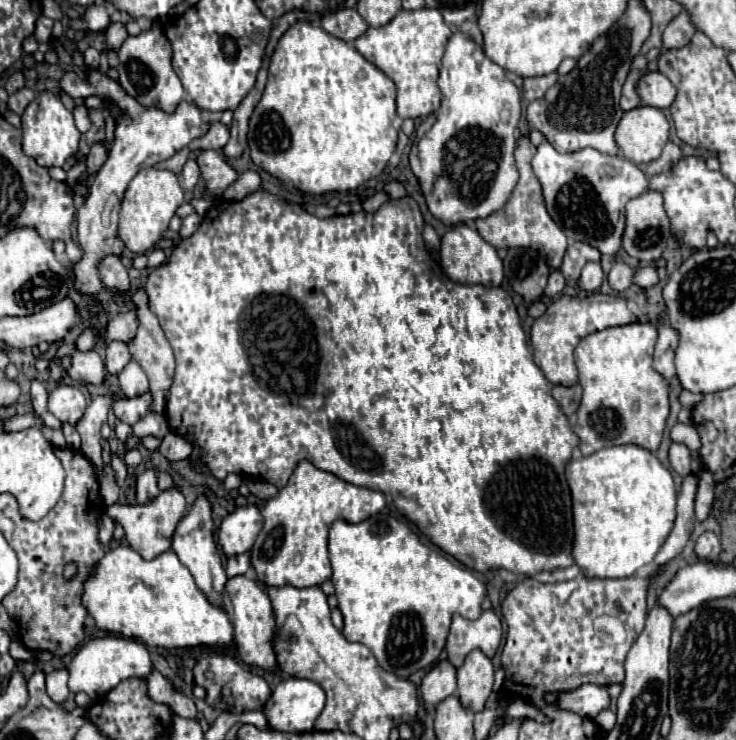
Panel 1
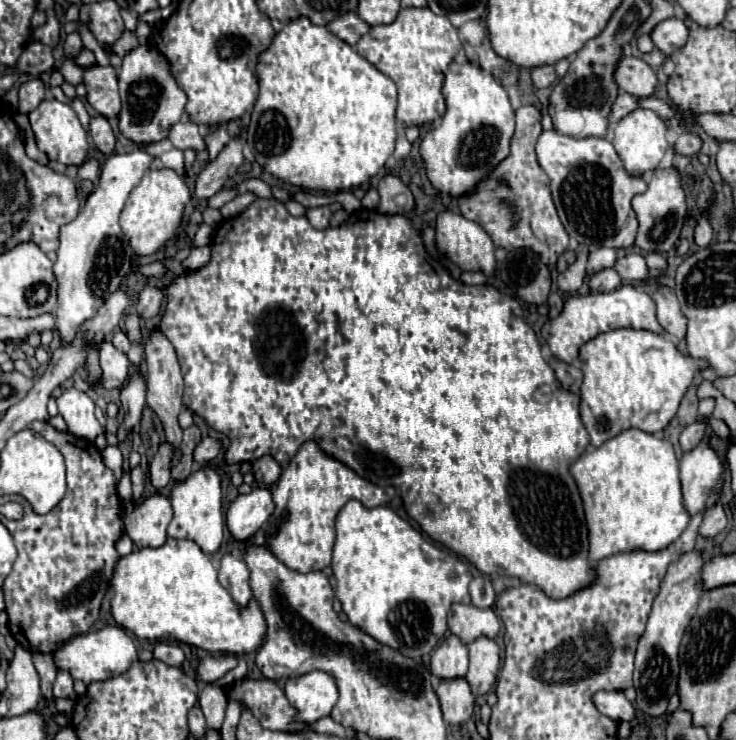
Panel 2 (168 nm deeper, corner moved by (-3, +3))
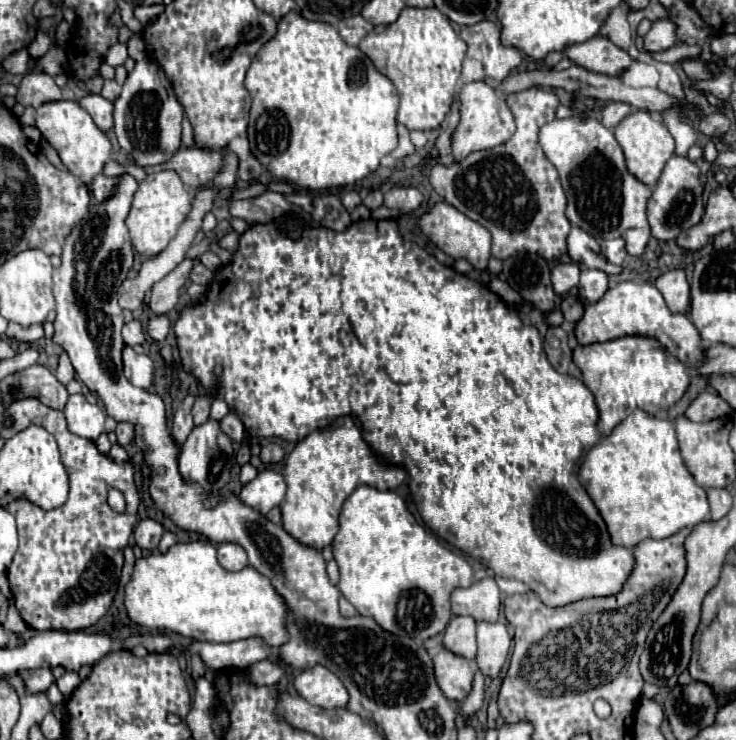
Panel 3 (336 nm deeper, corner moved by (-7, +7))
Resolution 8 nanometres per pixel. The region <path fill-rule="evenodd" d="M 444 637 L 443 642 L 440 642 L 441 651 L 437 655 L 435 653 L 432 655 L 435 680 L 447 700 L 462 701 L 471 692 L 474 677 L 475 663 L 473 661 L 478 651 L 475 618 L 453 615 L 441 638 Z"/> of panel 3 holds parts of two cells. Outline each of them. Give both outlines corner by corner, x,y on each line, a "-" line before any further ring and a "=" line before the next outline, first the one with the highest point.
453,615
444,629
441,646
450,649
455,655
474,661
478,651
476,641
476,620
470,616
=
445,646
439,647
441,651
433,653
432,661
434,665
434,675
439,689
444,693
447,700
462,701
471,692
472,681
474,677
475,663
472,660
455,655
450,649

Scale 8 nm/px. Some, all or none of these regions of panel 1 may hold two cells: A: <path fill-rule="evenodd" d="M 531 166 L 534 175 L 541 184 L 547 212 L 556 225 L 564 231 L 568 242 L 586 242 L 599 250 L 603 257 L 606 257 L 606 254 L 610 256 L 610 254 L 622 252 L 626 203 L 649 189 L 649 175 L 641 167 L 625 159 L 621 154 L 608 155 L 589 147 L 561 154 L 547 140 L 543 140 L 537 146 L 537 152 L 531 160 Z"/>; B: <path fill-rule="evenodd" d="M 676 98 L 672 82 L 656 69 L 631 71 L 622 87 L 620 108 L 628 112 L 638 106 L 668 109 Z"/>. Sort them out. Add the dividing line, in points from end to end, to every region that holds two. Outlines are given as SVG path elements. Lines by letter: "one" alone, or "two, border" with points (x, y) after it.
A: one
B: two, border (650, 70), (644, 73), (635, 84), (641, 104)

